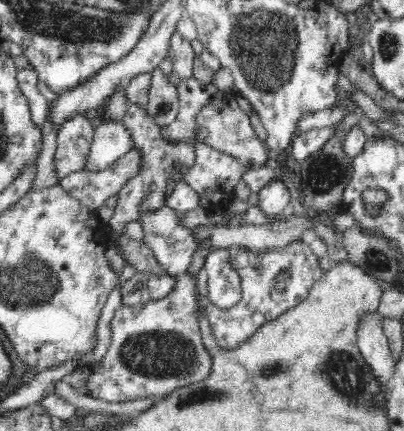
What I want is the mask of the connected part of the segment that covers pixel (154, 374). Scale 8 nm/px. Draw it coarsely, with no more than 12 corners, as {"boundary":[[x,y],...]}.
{"boundary":[[197,274],[121,306],[82,382],[93,400],[153,396],[208,377]]}

